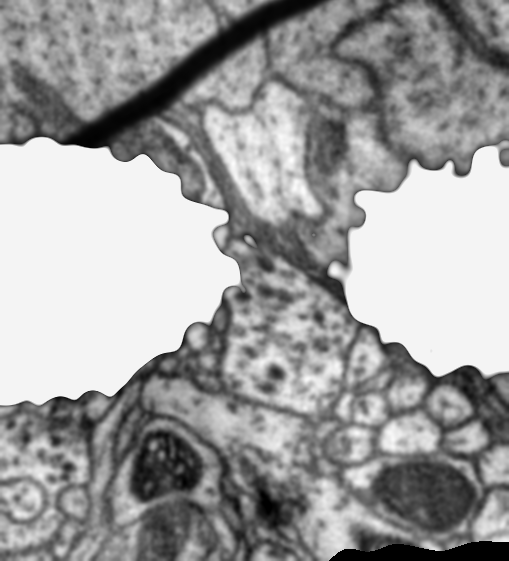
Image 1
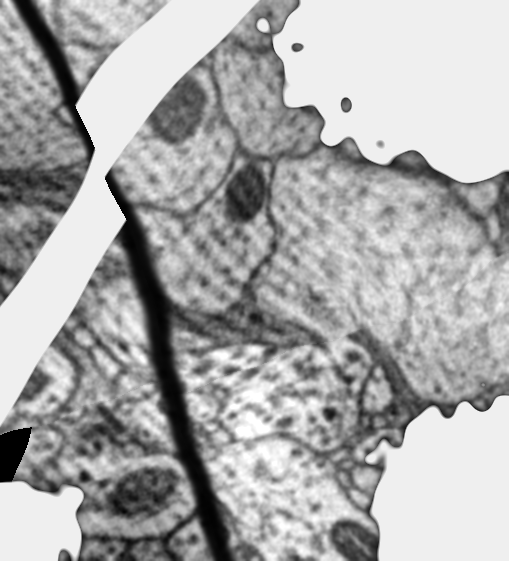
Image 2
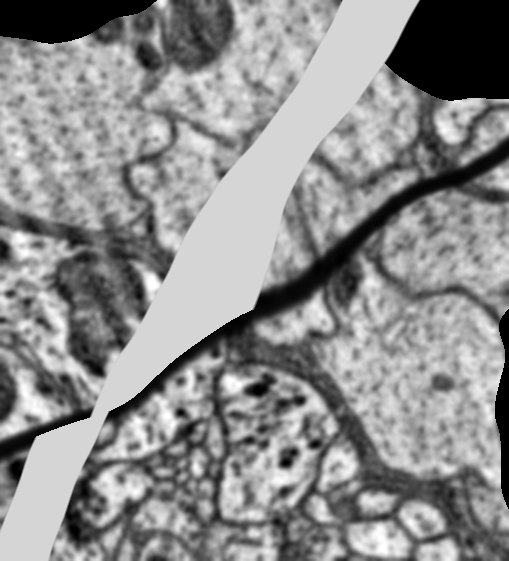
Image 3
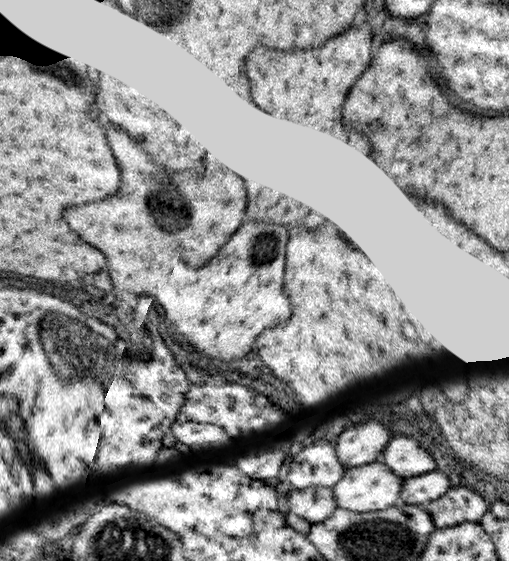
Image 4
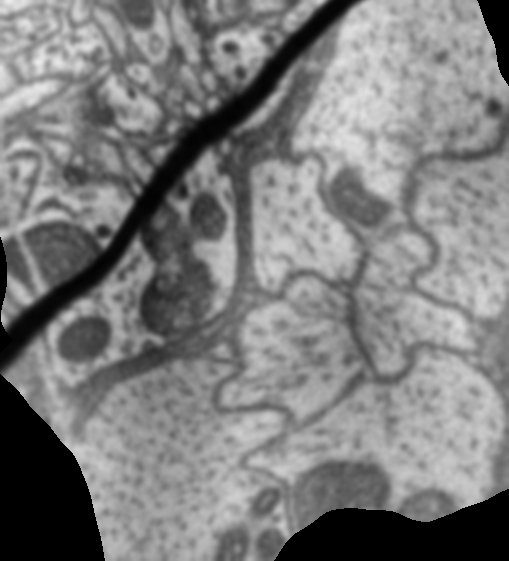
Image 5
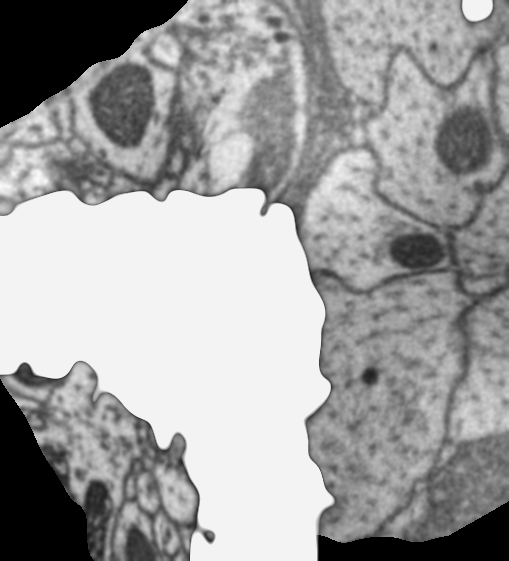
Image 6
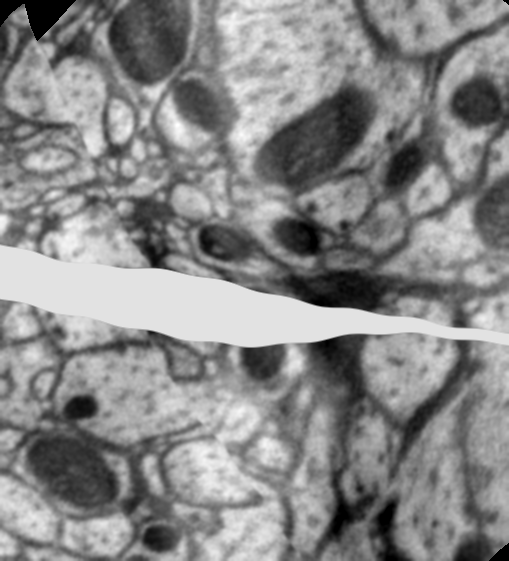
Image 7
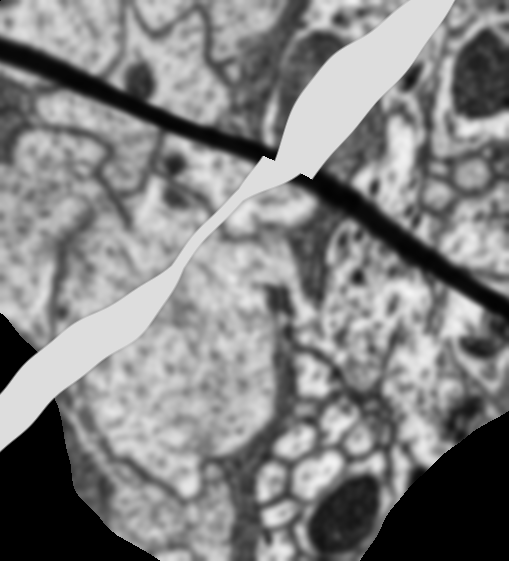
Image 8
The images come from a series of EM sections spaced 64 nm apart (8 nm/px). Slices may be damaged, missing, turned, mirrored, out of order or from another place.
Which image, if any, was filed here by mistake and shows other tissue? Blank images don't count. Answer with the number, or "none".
7

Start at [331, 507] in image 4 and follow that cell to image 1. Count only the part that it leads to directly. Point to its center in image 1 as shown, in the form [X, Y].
[351, 445]

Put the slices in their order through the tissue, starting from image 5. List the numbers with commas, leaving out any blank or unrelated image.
5, 3, 1, 8, 4, 6, 2

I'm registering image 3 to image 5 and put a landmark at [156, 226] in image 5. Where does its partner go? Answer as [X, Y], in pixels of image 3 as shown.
[82, 348]

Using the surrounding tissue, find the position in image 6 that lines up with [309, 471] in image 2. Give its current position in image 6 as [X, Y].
[132, 439]

